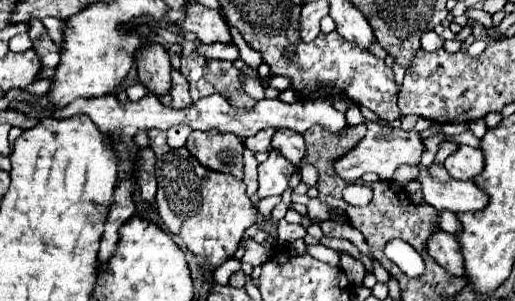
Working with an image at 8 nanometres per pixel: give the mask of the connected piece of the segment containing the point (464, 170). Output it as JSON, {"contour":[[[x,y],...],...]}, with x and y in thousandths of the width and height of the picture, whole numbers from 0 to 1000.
{"contour":[[[893,482],[862,548],[882,595],[920,595],[940,561],[940,515],[936,495]]]}

